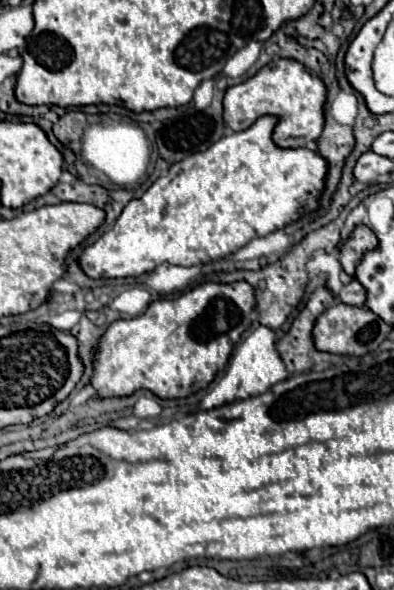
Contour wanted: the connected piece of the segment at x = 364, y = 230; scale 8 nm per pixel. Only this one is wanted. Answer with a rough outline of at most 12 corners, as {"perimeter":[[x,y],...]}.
{"perimeter":[[355,226],[341,246],[341,266],[355,276],[355,264],[377,246],[373,230]]}

